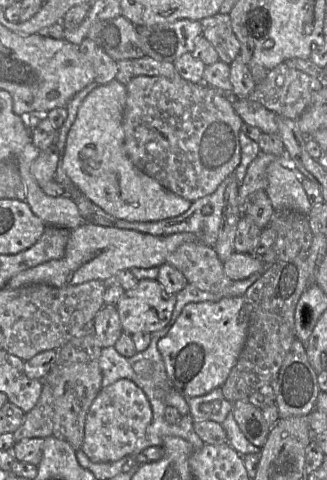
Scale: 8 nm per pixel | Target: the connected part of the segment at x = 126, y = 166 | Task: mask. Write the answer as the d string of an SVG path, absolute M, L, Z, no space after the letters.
M112 80L86 96L71 126L63 155L63 169L76 187L106 213L129 222L151 222L185 213L191 201L163 187L140 171L124 148L123 114L126 86Z

